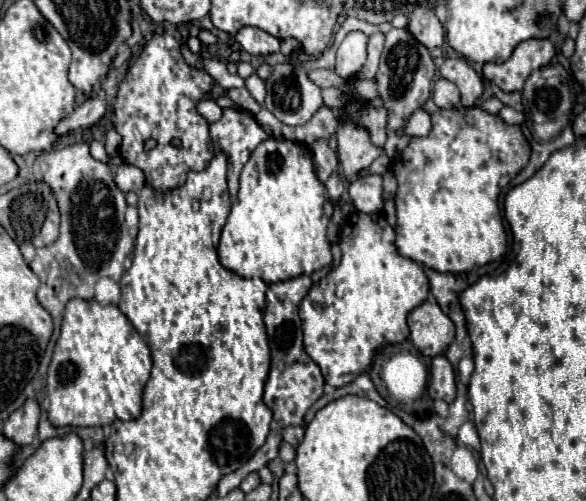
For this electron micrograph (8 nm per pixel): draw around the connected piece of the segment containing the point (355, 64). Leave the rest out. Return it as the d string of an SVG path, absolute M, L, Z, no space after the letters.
M351 32L337 46L337 64L335 72L343 78L355 78L359 68L363 68L367 60L367 40L369 36L363 32Z

